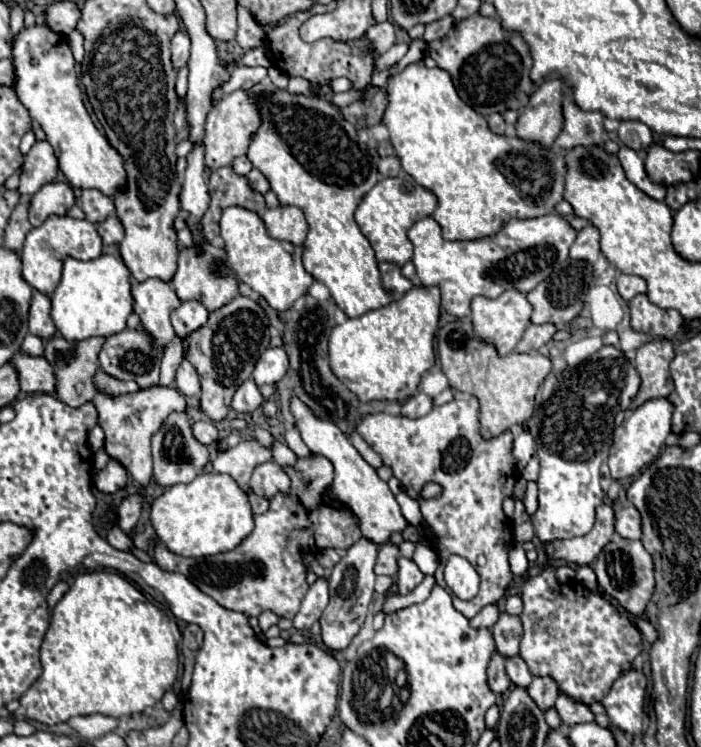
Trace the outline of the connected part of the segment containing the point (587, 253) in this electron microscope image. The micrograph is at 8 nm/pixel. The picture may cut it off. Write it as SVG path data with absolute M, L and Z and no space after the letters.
M585 226L581 232L577 232L577 240L571 246L571 258L595 262L601 256L599 248L599 230L595 226Z

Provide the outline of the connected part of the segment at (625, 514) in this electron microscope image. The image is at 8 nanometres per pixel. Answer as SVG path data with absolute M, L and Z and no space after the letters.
M621 506L615 512L615 532L623 538L639 540L641 538L641 526L639 526L639 512L635 506Z

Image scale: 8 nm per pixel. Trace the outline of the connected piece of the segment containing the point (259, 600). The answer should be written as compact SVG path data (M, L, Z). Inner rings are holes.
M311 454L307 458L297 458L293 466L283 466L283 472L291 478L289 494L277 492L269 500L269 510L265 514L255 514L253 532L237 548L195 560L171 554L165 546L155 542L153 558L157 566L187 576L223 608L245 616L259 616L261 612L271 610L279 618L293 620L309 590L309 584L305 582L307 568L303 564L303 552L319 552L325 548L347 550L355 542L353 536L359 528L359 518L349 506L331 496L333 466L325 456Z

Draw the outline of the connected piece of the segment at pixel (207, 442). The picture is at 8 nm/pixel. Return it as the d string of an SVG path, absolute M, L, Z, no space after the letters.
M199 420L191 426L193 430L193 436L203 444L203 446L211 446L217 442L219 434L217 434L217 428L213 422L207 422L207 420Z

